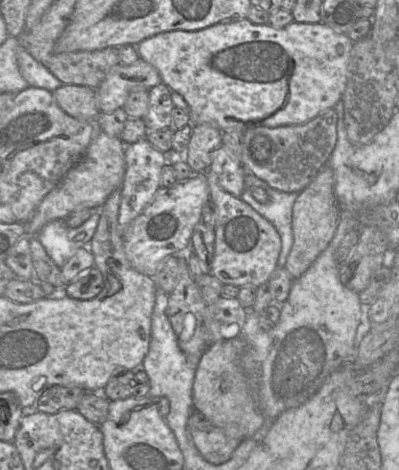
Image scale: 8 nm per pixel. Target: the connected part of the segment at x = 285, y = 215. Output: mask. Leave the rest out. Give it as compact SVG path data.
M250 170L245 171L250 176L251 186L261 187L268 193L268 202L260 203L252 195L250 190L245 190L241 199L251 206L258 214L273 224L280 235L281 252L277 267L284 268L287 257L293 245L292 211L299 192L281 192L270 187L254 175Z

